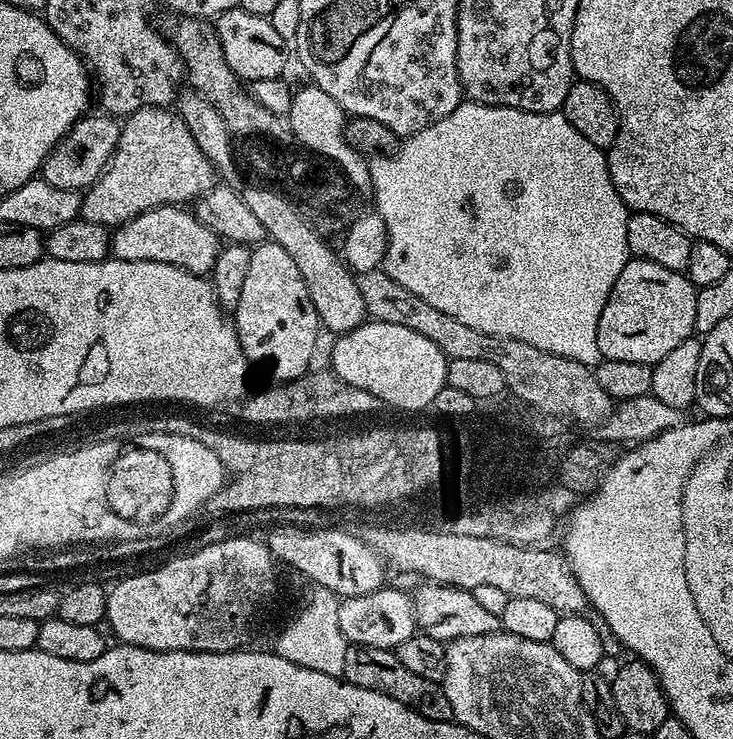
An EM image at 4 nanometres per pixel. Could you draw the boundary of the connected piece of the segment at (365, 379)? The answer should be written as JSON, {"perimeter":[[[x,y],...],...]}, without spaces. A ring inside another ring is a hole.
{"perimeter":[[[365,319],[357,328],[335,337],[336,345],[332,348],[331,371],[340,380],[345,380],[350,386],[358,386],[376,396],[377,401],[389,404],[392,408],[401,408],[404,412],[420,412],[423,408],[431,409],[438,392],[448,382],[448,362],[444,351],[430,338],[418,334],[415,330],[406,330],[406,326],[394,326],[394,322]]]}

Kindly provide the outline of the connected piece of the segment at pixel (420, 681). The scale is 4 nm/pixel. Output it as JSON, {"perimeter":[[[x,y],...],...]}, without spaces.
{"perimeter":[[[361,644],[351,645],[346,650],[343,679],[362,690],[374,690],[378,694],[386,694],[386,698],[394,698],[394,702],[402,702],[407,708],[422,714],[422,718],[430,718],[434,722],[452,720],[450,698],[446,698],[443,687],[437,681],[414,674],[396,657],[395,651]]]}

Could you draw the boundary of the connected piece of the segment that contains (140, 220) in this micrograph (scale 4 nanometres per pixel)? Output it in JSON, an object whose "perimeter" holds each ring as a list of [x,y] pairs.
{"perimeter":[[[167,204],[149,212],[138,214],[138,218],[127,220],[111,233],[111,255],[126,262],[166,262],[170,266],[185,268],[197,274],[211,273],[216,264],[222,241],[210,226],[196,217],[195,211],[184,206]]]}

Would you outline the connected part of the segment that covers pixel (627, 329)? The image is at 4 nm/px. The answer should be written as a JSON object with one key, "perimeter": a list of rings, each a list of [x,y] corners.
{"perimeter":[[[630,258],[626,262],[626,266],[622,266],[622,274],[618,274],[618,282],[614,282],[614,290],[610,290],[610,298],[606,298],[606,306],[602,306],[602,318],[598,318],[598,350],[601,357],[606,360],[642,362],[643,364],[655,366],[662,358],[666,358],[666,354],[670,354],[670,350],[674,350],[674,346],[678,346],[678,342],[687,340],[693,335],[696,327],[694,322],[694,306],[696,305],[697,291],[696,285],[691,284],[685,273],[666,270],[666,266],[658,266],[658,262]]]}

